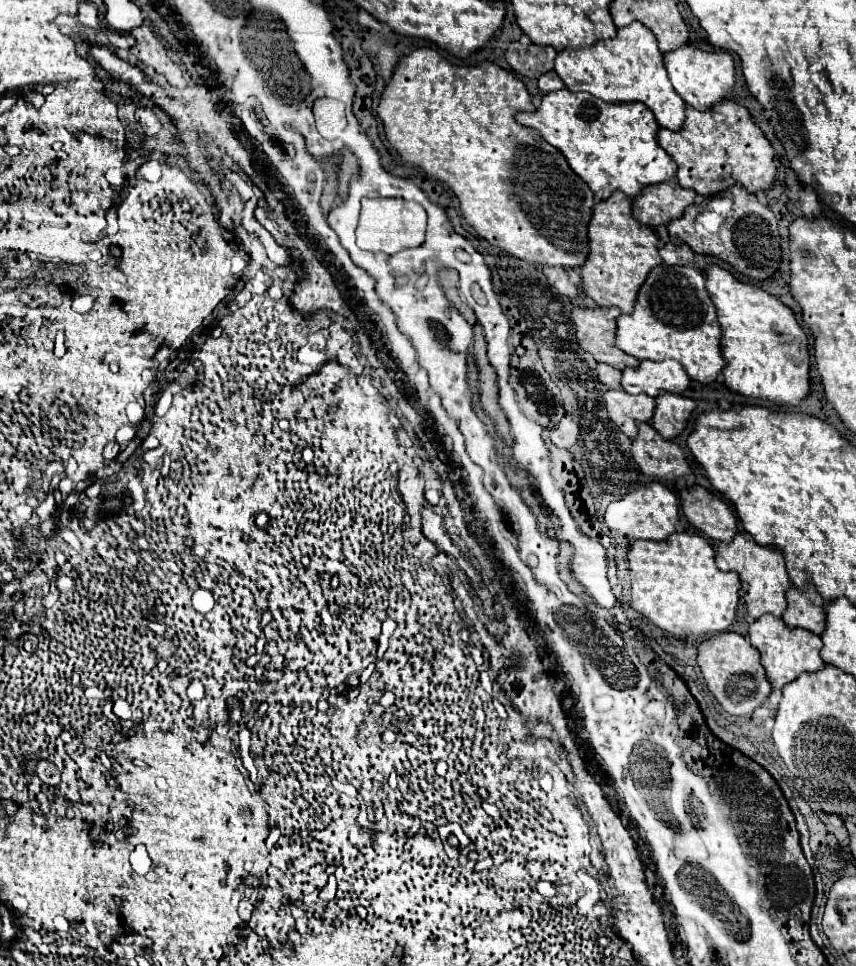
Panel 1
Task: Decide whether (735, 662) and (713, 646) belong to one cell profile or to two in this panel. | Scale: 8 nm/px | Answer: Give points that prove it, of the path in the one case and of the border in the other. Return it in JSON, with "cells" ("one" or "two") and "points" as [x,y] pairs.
{"cells":"one","points":[[728,648]]}

